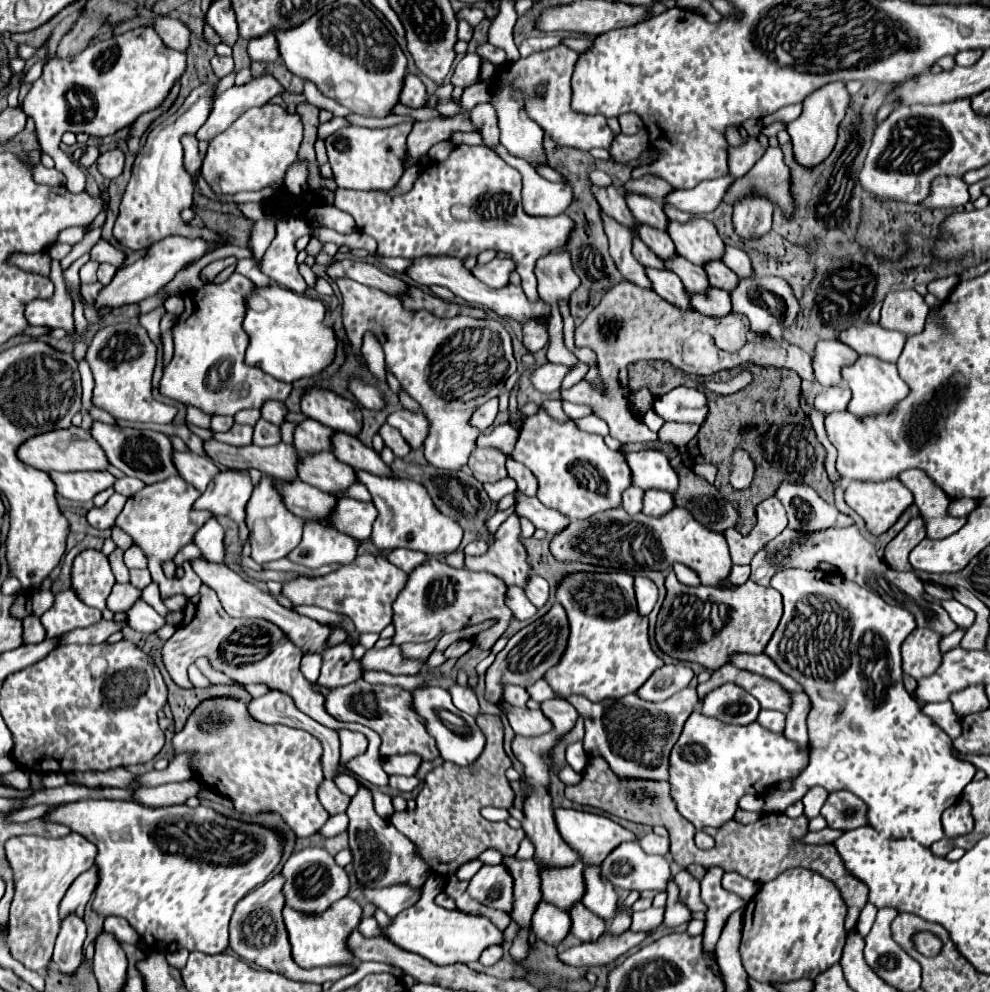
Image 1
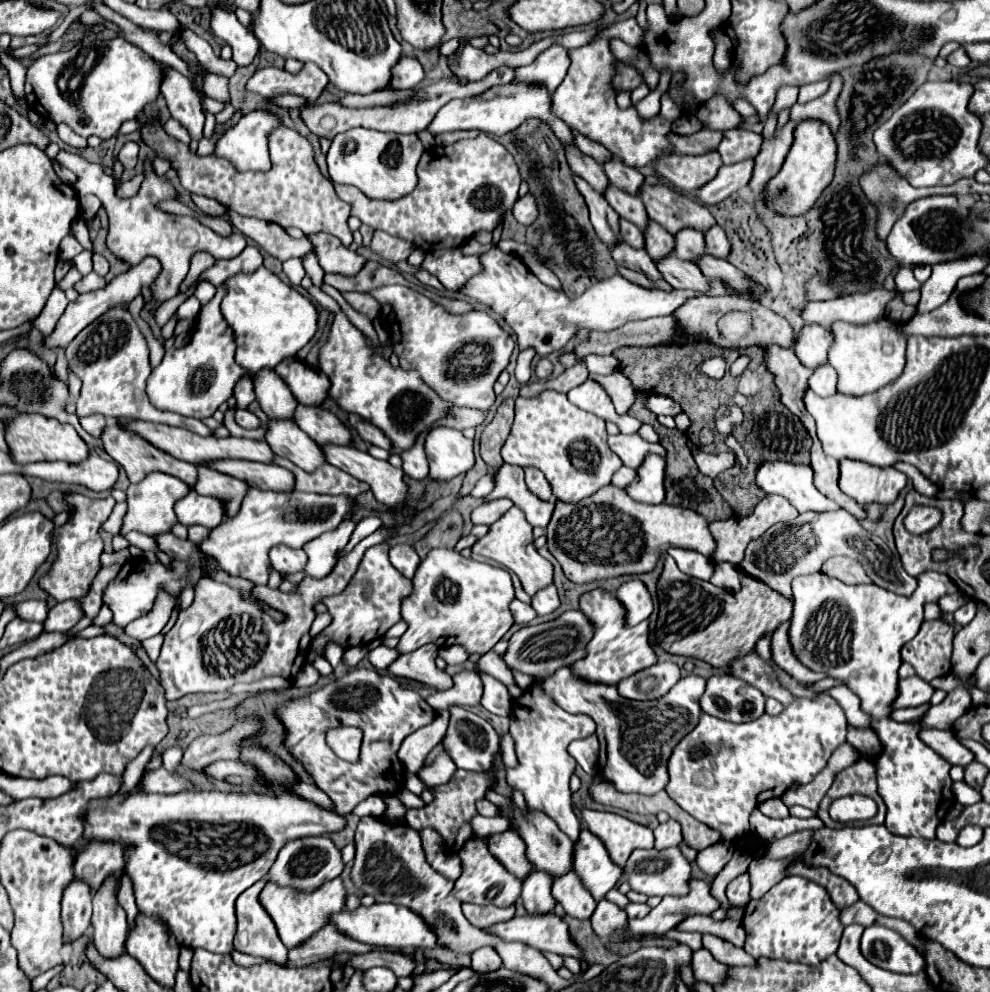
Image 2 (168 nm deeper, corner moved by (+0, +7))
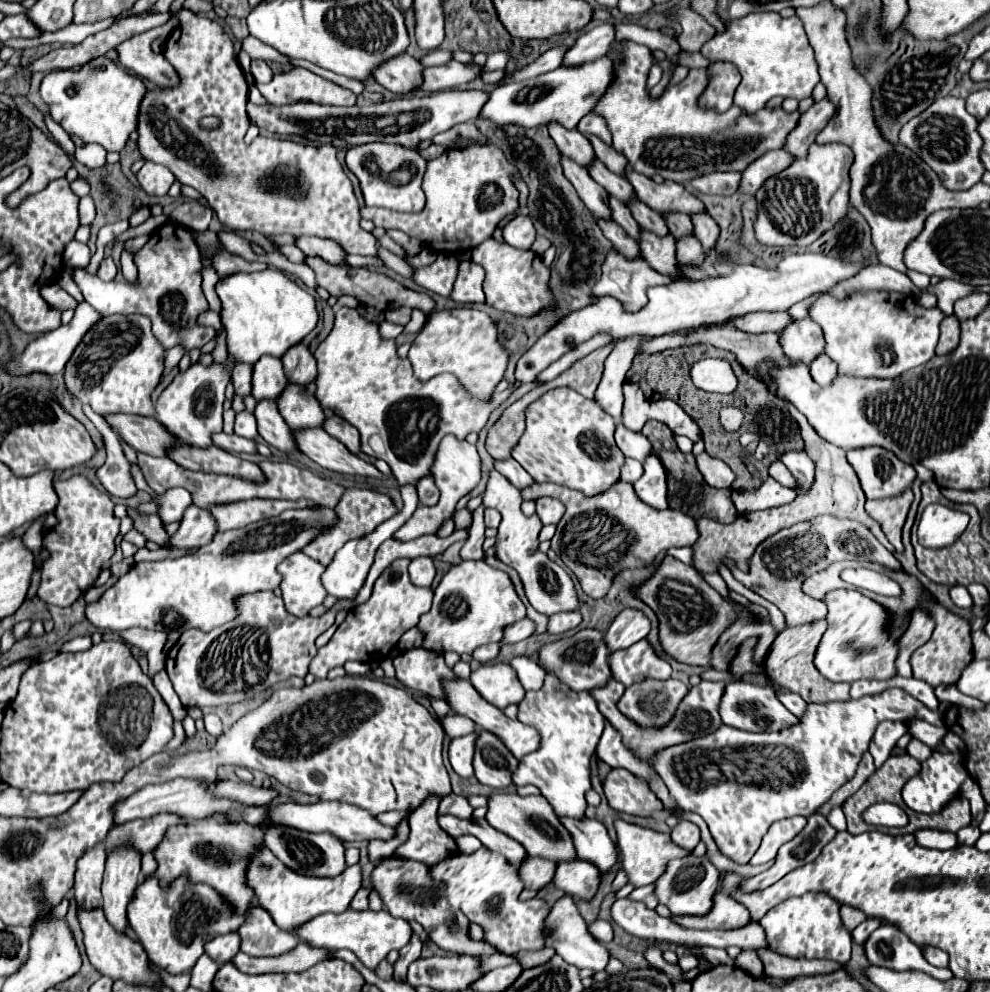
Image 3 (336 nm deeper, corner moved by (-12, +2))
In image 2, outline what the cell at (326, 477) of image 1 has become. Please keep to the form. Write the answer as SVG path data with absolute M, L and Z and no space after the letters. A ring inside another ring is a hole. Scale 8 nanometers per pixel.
M270 420L268 426L270 430L266 434L266 442L276 456L288 458L304 472L314 472L326 464L322 446L308 438L304 430L296 428L296 424L288 420Z

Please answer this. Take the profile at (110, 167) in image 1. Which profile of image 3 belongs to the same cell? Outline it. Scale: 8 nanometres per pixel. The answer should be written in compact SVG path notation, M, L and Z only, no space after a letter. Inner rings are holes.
M146 161L144 167L136 173L136 179L138 179L140 187L146 193L156 195L156 197L166 195L168 189L170 189L170 185L176 181L170 169L166 169L164 165L154 165L150 161Z

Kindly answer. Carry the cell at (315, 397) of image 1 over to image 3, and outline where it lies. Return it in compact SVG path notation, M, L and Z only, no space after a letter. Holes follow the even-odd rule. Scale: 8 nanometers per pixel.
M304 343L292 345L292 349L288 349L288 353L280 357L280 361L290 383L308 385L316 379L316 359Z

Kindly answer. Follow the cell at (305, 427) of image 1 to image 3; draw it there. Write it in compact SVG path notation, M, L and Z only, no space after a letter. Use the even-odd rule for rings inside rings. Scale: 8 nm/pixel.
M260 357L252 373L252 395L256 399L276 401L280 391L286 387L288 379L284 377L282 363L276 357Z

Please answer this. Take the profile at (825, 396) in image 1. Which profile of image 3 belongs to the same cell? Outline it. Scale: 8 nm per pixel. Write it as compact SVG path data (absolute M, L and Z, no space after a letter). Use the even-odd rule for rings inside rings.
M822 353L822 357L816 357L812 363L810 363L810 373L812 373L812 379L820 385L830 385L832 379L836 377L836 363Z

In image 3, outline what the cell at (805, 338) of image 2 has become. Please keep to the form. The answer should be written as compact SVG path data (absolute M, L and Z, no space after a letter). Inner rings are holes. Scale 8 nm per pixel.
M810 317L792 321L780 333L780 347L784 349L786 357L794 361L810 363L812 357L818 357L820 353L824 353L822 329Z

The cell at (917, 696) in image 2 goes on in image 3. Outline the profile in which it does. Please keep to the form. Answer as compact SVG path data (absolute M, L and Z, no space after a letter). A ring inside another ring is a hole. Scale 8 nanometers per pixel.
M894 687L856 701L810 703L798 725L778 733L748 733L722 725L710 735L654 753L650 763L676 803L684 811L698 813L708 823L718 849L734 863L744 865L756 853L762 835L774 821L792 815L808 817L854 777L856 765L864 751L868 751L874 731L882 721L908 721L914 717L922 717L938 727L944 725L938 711L930 711L906 691ZM804 769L806 777L796 777ZM718 779L724 781L718 783ZM762 779L774 787L750 785Z

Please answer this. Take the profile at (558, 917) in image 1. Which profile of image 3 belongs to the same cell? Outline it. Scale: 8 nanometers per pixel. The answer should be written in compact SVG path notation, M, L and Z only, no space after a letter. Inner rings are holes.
M526 857L518 865L518 873L526 889L536 889L536 891L540 891L552 881L554 871L556 871L556 863L542 859L542 857Z

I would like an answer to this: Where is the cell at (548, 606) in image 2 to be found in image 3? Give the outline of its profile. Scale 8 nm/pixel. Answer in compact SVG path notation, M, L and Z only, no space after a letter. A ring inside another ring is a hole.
M578 611L552 615L550 621L548 621L548 633L550 633L550 635L560 635L560 633L564 633L564 631L570 631L570 629L578 627L580 621L582 621L582 617L580 617Z

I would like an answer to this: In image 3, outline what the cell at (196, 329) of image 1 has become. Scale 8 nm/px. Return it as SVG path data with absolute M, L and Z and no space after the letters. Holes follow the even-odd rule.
M232 359L226 365L214 363L212 367L204 367L202 363L192 365L188 371L180 371L176 379L162 391L156 403L156 419L180 441L194 447L212 447L212 435L222 431L222 405L224 405L224 389L230 383Z

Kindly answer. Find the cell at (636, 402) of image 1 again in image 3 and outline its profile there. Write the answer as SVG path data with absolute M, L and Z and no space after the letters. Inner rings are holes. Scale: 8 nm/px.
M646 421L644 429L642 429L642 435L648 437L652 441L652 453L656 453L664 465L664 471L668 473L668 505L672 509L672 503L674 505L682 505L686 507L686 513L694 519L698 517L708 517L708 519L714 519L714 521L720 521L720 523L730 523L736 519L736 509L734 509L734 503L728 501L726 505L712 505L708 507L708 503L704 503L704 497L706 497L706 491L708 491L708 485L704 483L704 479L698 475L698 467L696 467L696 461L694 461L694 455L684 455L676 443L672 441L672 433L666 425L658 423L658 421Z

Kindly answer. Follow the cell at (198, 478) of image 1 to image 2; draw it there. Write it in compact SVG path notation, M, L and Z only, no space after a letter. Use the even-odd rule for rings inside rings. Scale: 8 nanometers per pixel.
M196 466L198 480L196 480L196 492L206 496L218 496L224 500L224 508L228 516L236 516L242 504L242 498L246 494L246 482L236 480L234 476L224 476L224 472L216 472L210 466Z

